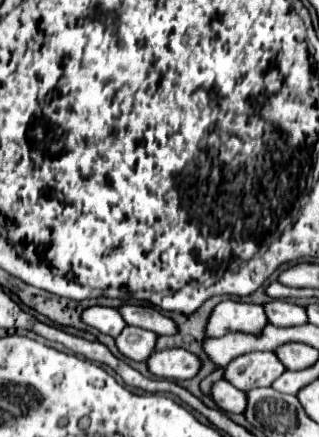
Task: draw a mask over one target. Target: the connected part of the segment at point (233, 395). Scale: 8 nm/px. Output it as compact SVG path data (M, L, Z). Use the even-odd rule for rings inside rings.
M220 380L212 388L212 400L230 414L242 414L246 410L246 392L234 388L228 380Z

